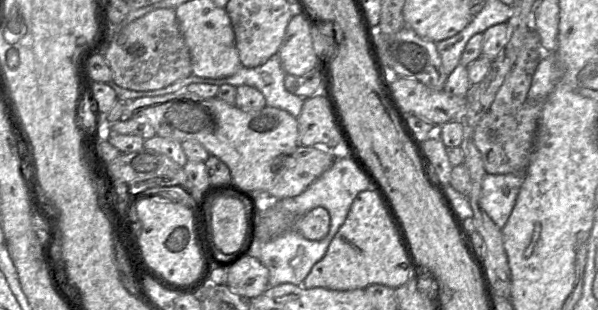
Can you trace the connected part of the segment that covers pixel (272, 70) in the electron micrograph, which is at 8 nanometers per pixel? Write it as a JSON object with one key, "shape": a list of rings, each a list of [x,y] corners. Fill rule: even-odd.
{"shape":[[[276,53],[275,55],[270,57],[268,61],[263,65],[260,65],[254,68],[241,67],[234,75],[226,78],[215,79],[215,78],[203,78],[195,75],[190,75],[189,77],[180,79],[165,88],[150,90],[150,91],[133,91],[133,90],[125,89],[118,86],[114,81],[109,82],[108,84],[114,89],[115,93],[118,96],[118,99],[125,99],[127,101],[132,101],[140,97],[153,97],[153,96],[161,96],[164,94],[173,93],[178,91],[179,89],[185,88],[186,86],[192,83],[204,83],[204,84],[211,84],[211,85],[217,85],[217,86],[230,84],[235,87],[238,87],[241,85],[248,85],[258,89],[263,94],[263,96],[265,97],[267,106],[283,109],[289,112],[294,117],[298,117],[304,103],[304,98],[297,96],[295,94],[292,94],[285,88],[284,80],[286,75],[287,74],[285,73],[285,71],[281,66],[279,55],[278,53]]]}

